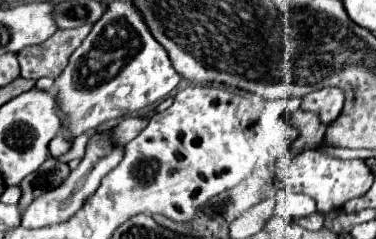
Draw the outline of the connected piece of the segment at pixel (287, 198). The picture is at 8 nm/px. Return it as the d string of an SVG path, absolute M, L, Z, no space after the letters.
M278 192L276 194L278 202L286 202L286 210L290 216L294 218L302 218L302 216L310 216L312 212L316 212L316 202L310 196L304 194L288 194L288 192Z

